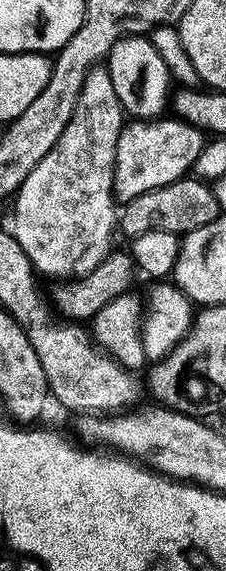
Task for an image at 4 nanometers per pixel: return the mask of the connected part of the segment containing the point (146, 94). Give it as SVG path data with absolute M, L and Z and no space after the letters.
M128 35L117 40L106 60L105 67L111 73L113 89L117 89L119 104L132 120L158 120L164 114L162 111L166 107L168 110L169 100L173 95L173 90L171 91L173 80L169 73L169 65L161 61L161 53L157 53L150 38L143 35Z

